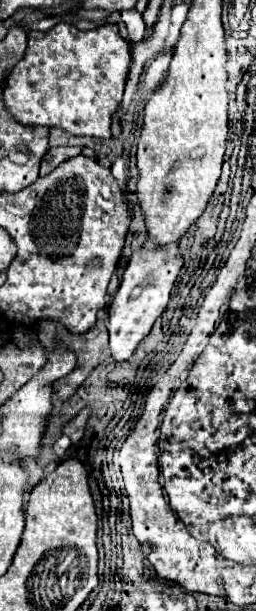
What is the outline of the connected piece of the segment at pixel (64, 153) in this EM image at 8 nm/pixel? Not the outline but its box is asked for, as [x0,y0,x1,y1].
[39,146,81,176]

